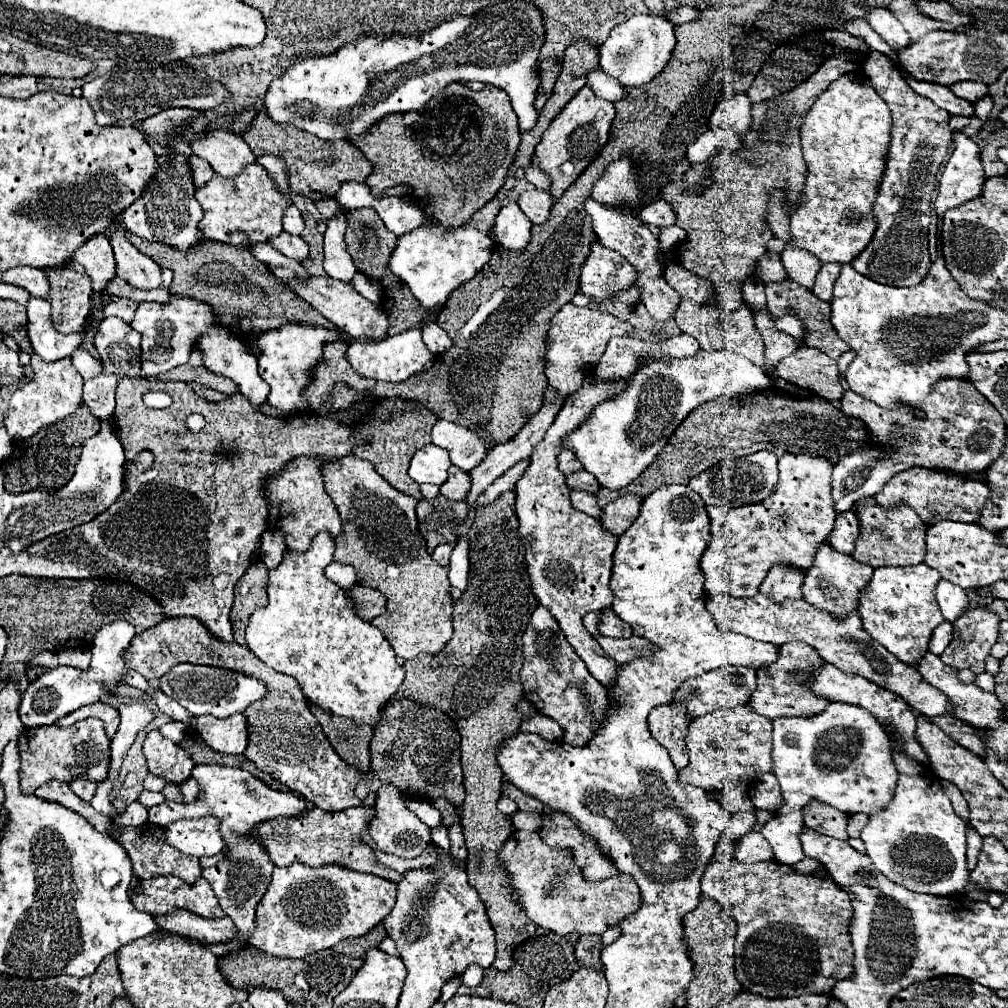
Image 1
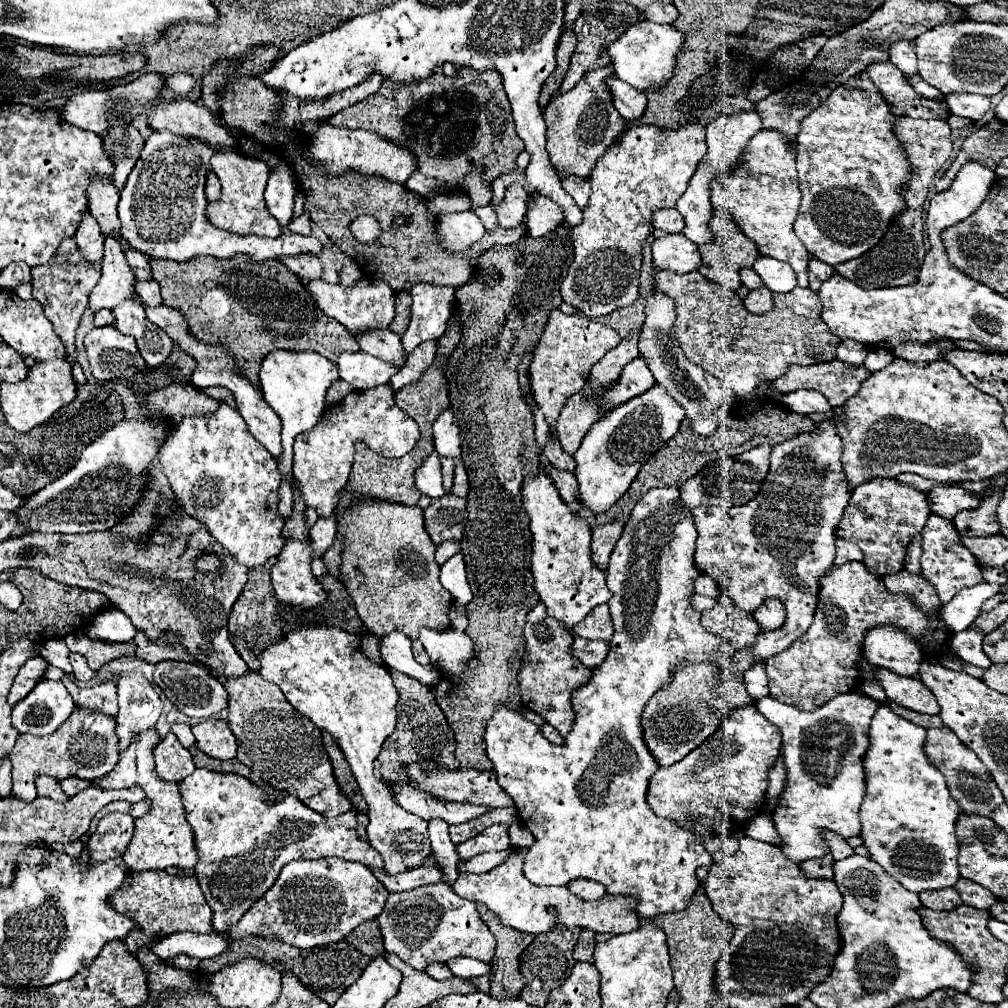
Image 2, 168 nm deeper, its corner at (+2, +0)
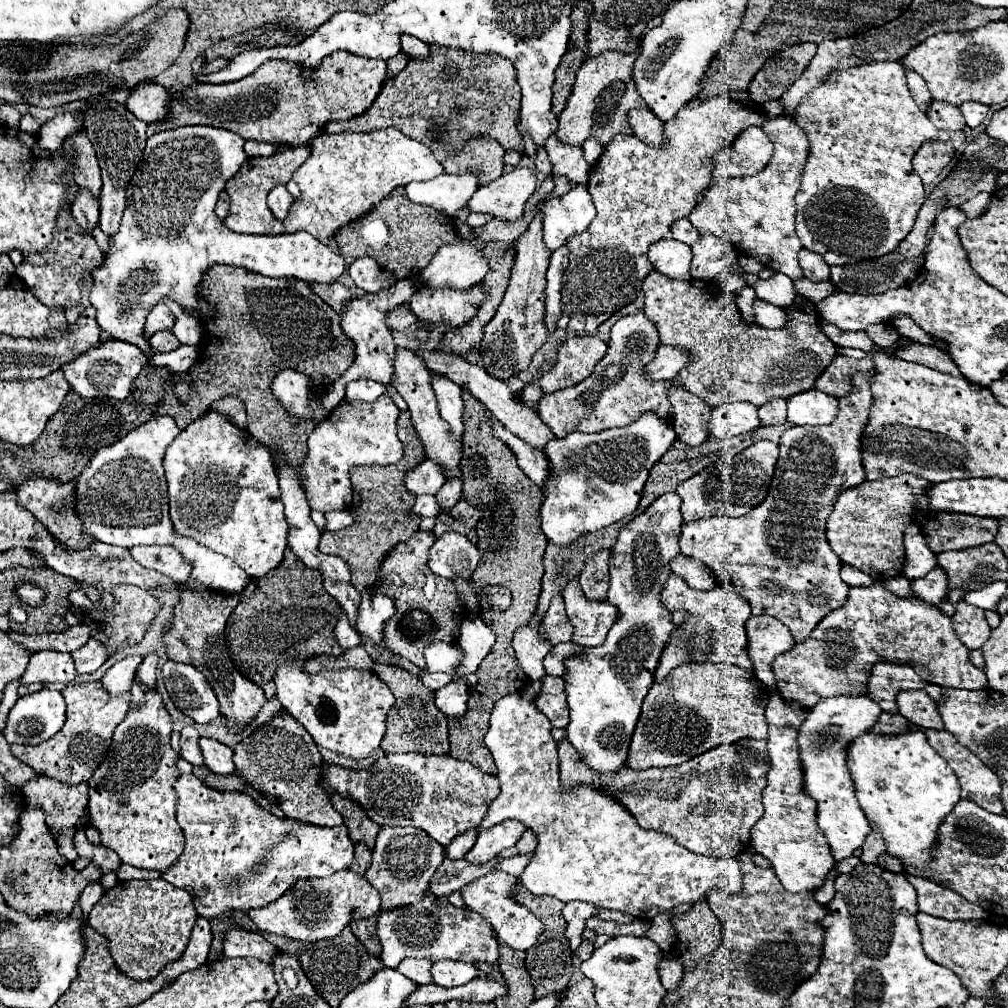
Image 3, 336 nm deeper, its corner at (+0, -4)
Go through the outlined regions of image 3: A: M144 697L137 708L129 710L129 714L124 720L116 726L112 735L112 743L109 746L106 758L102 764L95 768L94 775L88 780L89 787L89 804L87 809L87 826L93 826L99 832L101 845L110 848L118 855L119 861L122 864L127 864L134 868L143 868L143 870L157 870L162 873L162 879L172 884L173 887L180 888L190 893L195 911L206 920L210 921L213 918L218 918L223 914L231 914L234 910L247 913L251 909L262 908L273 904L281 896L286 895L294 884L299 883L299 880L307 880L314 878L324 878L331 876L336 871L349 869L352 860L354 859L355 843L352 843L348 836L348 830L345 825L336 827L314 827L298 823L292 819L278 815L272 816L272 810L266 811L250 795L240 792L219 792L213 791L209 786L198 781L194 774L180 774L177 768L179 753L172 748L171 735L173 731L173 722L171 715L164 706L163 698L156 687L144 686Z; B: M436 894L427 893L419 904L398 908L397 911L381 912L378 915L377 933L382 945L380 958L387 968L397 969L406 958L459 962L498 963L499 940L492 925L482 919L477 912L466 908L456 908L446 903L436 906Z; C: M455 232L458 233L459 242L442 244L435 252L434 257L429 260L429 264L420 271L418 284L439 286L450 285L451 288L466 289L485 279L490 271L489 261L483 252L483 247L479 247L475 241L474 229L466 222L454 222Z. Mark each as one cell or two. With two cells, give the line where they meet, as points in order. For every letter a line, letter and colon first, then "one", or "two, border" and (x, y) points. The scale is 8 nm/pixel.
A: two, border (180, 774), (172, 786), (176, 794), (174, 814), (182, 833), (182, 851), (162, 873)
B: one
C: one

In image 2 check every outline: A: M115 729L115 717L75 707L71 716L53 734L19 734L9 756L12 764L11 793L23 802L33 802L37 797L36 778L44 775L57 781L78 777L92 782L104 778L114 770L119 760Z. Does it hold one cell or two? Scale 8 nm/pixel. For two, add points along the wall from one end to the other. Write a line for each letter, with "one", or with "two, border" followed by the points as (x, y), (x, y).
A: one

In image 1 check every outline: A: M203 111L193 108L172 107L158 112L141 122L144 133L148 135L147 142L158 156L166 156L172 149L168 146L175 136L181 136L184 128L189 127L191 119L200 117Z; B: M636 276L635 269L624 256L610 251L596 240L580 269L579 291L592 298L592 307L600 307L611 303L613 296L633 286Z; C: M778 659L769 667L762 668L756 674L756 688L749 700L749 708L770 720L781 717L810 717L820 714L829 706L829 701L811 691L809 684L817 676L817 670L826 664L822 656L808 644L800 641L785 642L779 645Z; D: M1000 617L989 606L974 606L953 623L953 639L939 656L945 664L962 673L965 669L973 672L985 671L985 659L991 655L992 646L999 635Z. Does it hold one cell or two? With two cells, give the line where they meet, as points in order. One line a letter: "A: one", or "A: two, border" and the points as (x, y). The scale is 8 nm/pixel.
A: one
B: one
C: one
D: one

